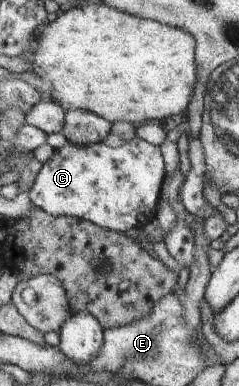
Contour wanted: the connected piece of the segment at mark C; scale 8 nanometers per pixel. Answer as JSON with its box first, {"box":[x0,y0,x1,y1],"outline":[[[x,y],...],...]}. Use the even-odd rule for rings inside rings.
{"box":[28,138,166,231],"outline":[[[135,138],[114,148],[105,143],[54,149],[28,196],[31,203],[54,216],[73,215],[113,231],[141,229],[158,217],[166,161],[162,147]]]}

